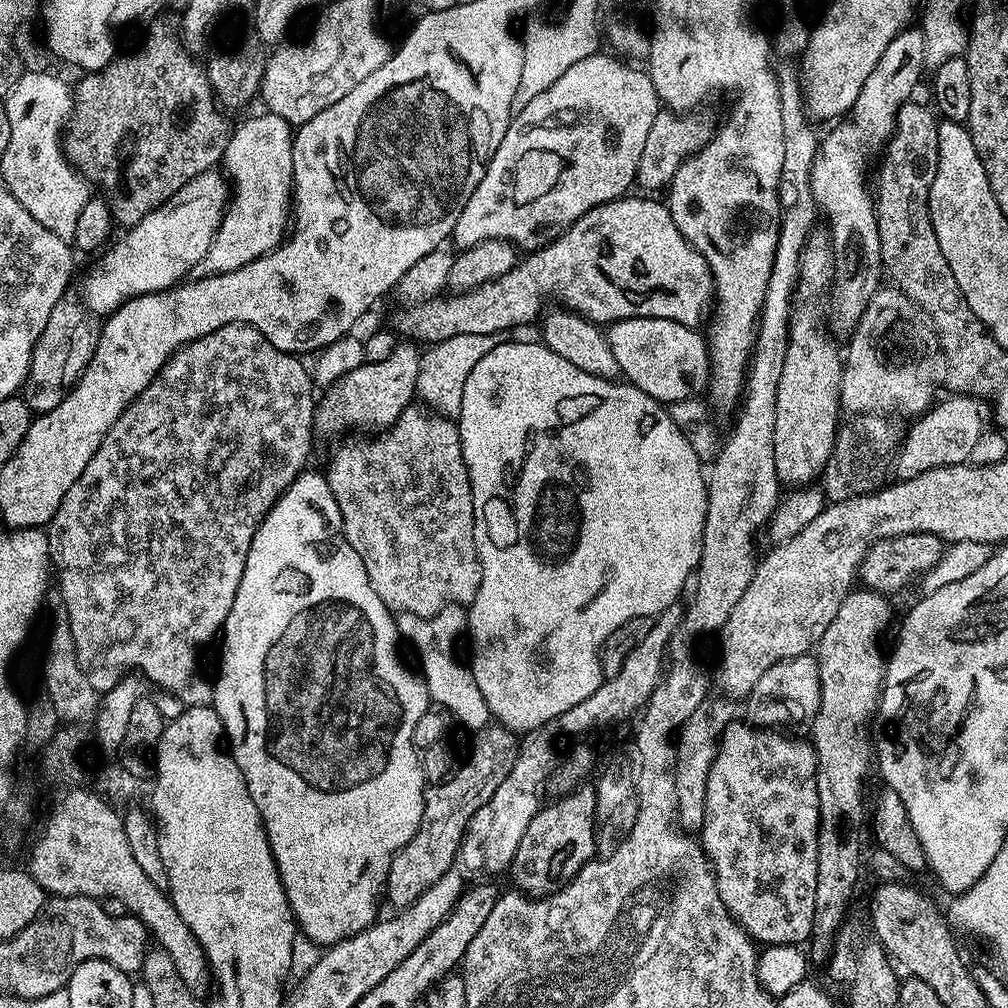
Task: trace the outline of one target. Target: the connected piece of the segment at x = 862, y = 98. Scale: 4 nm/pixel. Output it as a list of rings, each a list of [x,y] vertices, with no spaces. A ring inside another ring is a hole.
[[[909,26],[896,35],[890,46],[886,46],[882,58],[878,58],[878,66],[870,70],[870,78],[866,78],[858,98],[853,102],[850,115],[841,119],[837,123],[841,124],[828,137],[825,135],[821,139],[814,158],[812,189],[814,198],[822,200],[823,206],[826,206],[823,215],[834,216],[838,224],[842,220],[842,228],[838,228],[838,232],[858,232],[858,240],[864,242],[862,250],[872,250],[872,254],[874,250],[880,250],[880,239],[876,205],[869,184],[868,152],[879,153],[896,131],[896,115],[902,105],[913,99],[912,91],[919,86],[923,72],[926,72],[924,34],[919,27]]]

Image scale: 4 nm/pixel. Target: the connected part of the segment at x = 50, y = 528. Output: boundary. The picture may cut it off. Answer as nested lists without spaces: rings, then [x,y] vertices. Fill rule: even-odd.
[[[227,324],[186,346],[182,346],[162,366],[162,370],[126,406],[126,410],[110,426],[106,438],[102,438],[102,446],[94,450],[94,458],[90,458],[86,470],[78,474],[78,482],[66,490],[66,498],[62,498],[62,506],[54,514],[54,518],[46,525],[48,533],[48,555],[51,567],[60,575],[60,594],[64,598],[66,619],[70,632],[74,634],[74,646],[78,666],[82,666],[82,674],[86,674],[90,686],[98,693],[106,693],[124,676],[139,673],[149,685],[157,684],[160,690],[176,696],[186,706],[208,706],[212,704],[213,685],[200,673],[200,664],[196,659],[200,656],[200,647],[219,633],[230,614],[230,606],[234,606],[234,594],[238,594],[238,582],[242,582],[242,574],[246,570],[246,558],[250,554],[250,542],[258,530],[258,526],[266,518],[284,491],[300,477],[300,473],[309,467],[308,455],[312,452],[312,432],[316,419],[317,397],[312,397],[314,385],[309,369],[304,368],[303,359],[291,352],[278,350],[264,337],[257,328],[248,324]]]

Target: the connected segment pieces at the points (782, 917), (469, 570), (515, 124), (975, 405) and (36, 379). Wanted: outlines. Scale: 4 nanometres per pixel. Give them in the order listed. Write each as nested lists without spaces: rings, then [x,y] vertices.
[[[733,722],[720,735],[720,751],[710,768],[710,778],[706,780],[706,810],[704,824],[698,829],[698,839],[704,849],[712,873],[716,875],[718,894],[729,914],[744,927],[753,940],[764,946],[774,944],[795,944],[797,946],[811,941],[814,926],[814,894],[818,886],[818,830],[820,829],[820,811],[818,810],[818,782],[816,781],[816,752],[807,739],[795,740],[795,735],[781,734],[751,723]]]
[[[410,406],[402,410],[402,414],[389,428],[379,433],[377,440],[348,440],[332,456],[326,467],[328,485],[334,494],[334,502],[338,502],[338,510],[342,514],[344,536],[362,555],[362,566],[366,566],[366,578],[370,578],[370,586],[374,586],[374,594],[382,598],[382,602],[393,614],[410,616],[437,616],[448,604],[467,606],[478,594],[480,585],[480,555],[474,542],[474,494],[470,486],[470,474],[466,470],[466,462],[462,458],[462,442],[460,429],[455,419],[440,415],[427,407]]]
[[[597,54],[574,62],[550,90],[542,90],[534,102],[515,113],[498,150],[482,174],[482,182],[470,194],[450,237],[460,250],[487,240],[504,240],[520,250],[543,248],[594,206],[619,200],[637,183],[636,171],[650,126],[662,109],[654,82],[647,71],[615,55]]]
[[[949,395],[949,400],[933,403],[927,412],[911,421],[912,429],[905,431],[902,443],[895,453],[896,476],[909,480],[931,468],[944,468],[948,464],[970,461],[970,450],[986,430],[984,424],[985,401],[978,396]]]
[[[66,294],[57,302],[54,310],[50,310],[46,330],[42,330],[32,351],[30,370],[28,377],[24,379],[22,389],[22,398],[33,413],[43,414],[54,410],[54,406],[62,402],[65,391],[73,388],[78,382],[98,346],[101,327],[101,317],[88,311],[77,297],[76,300],[72,297],[72,294]]]

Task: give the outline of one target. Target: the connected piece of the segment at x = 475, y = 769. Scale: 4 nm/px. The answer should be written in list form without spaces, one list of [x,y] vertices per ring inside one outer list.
[[[492,722],[488,727],[479,729],[475,736],[476,741],[472,744],[468,761],[449,780],[444,780],[433,788],[431,785],[425,791],[422,822],[414,838],[410,838],[410,842],[406,842],[406,846],[402,846],[402,850],[398,850],[396,857],[392,859],[388,871],[386,900],[388,896],[393,909],[407,908],[431,884],[438,882],[442,874],[446,874],[464,840],[470,818],[491,798],[494,790],[498,790],[502,778],[506,778],[506,774],[510,774],[510,766],[514,766],[518,747],[517,733],[511,732],[503,724]]]

